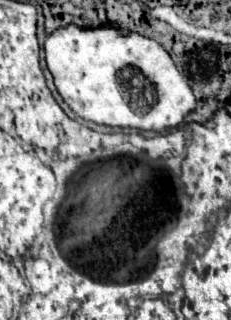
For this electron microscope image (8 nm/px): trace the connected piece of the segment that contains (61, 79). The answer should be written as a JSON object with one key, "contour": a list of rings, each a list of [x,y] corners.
{"contour":[[[74,24],[52,32],[46,42],[46,64],[54,76],[54,84],[64,102],[88,122],[114,126],[114,128],[136,128],[164,132],[182,124],[184,116],[196,110],[196,98],[188,80],[178,72],[170,54],[154,40],[136,32],[122,32],[114,26],[100,26],[94,30],[82,30]]]}

